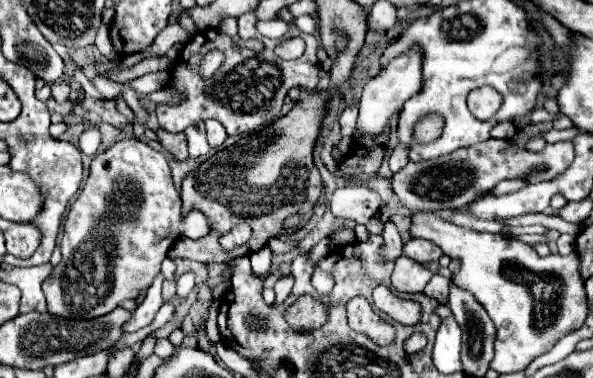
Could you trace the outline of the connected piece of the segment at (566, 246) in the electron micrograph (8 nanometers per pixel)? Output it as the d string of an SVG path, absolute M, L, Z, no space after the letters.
M560 234L560 238L556 240L556 244L558 244L558 253L560 255L568 255L576 247L576 238L570 234Z

